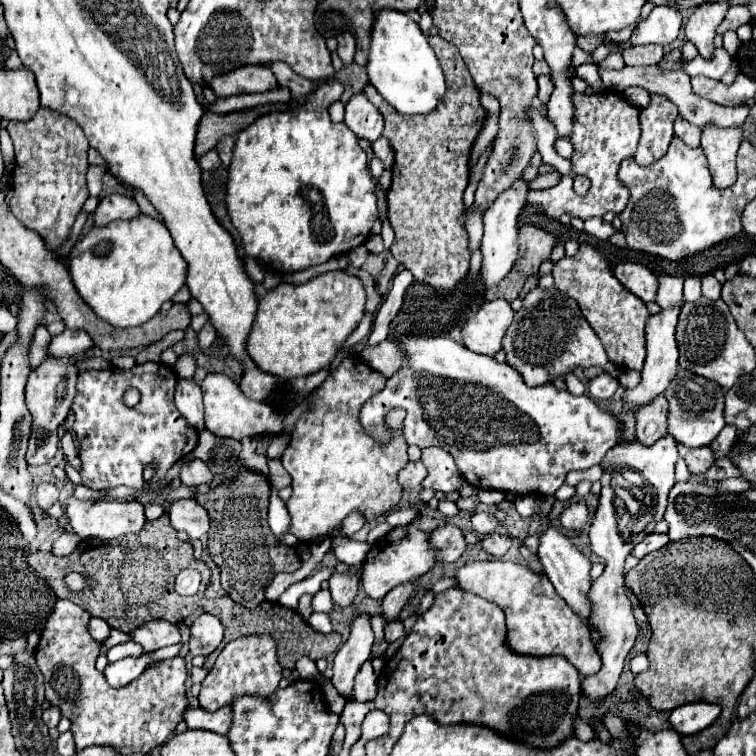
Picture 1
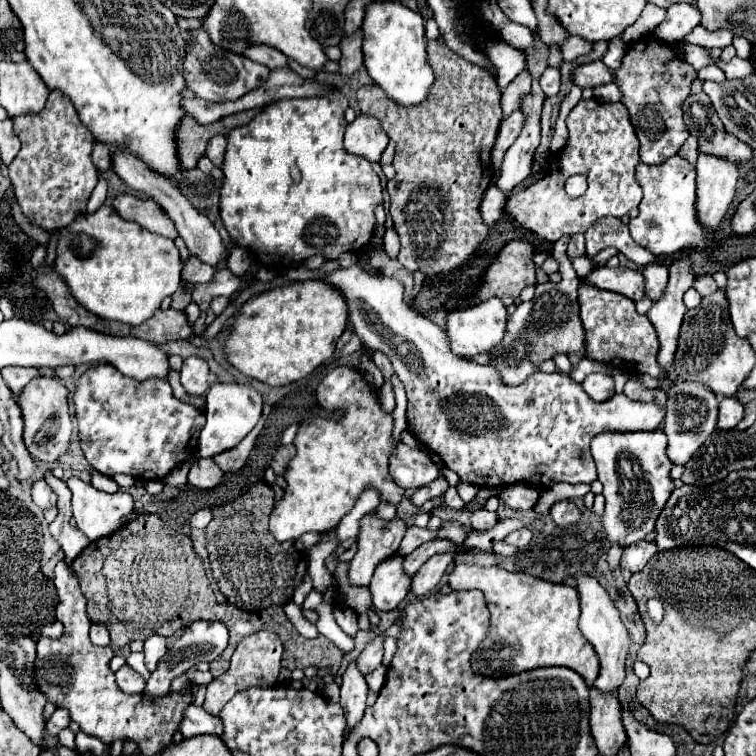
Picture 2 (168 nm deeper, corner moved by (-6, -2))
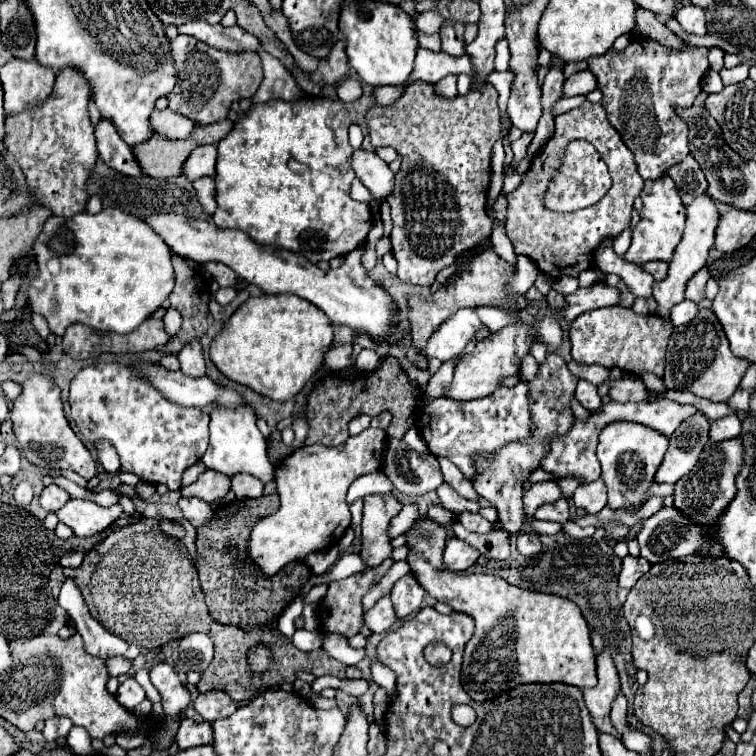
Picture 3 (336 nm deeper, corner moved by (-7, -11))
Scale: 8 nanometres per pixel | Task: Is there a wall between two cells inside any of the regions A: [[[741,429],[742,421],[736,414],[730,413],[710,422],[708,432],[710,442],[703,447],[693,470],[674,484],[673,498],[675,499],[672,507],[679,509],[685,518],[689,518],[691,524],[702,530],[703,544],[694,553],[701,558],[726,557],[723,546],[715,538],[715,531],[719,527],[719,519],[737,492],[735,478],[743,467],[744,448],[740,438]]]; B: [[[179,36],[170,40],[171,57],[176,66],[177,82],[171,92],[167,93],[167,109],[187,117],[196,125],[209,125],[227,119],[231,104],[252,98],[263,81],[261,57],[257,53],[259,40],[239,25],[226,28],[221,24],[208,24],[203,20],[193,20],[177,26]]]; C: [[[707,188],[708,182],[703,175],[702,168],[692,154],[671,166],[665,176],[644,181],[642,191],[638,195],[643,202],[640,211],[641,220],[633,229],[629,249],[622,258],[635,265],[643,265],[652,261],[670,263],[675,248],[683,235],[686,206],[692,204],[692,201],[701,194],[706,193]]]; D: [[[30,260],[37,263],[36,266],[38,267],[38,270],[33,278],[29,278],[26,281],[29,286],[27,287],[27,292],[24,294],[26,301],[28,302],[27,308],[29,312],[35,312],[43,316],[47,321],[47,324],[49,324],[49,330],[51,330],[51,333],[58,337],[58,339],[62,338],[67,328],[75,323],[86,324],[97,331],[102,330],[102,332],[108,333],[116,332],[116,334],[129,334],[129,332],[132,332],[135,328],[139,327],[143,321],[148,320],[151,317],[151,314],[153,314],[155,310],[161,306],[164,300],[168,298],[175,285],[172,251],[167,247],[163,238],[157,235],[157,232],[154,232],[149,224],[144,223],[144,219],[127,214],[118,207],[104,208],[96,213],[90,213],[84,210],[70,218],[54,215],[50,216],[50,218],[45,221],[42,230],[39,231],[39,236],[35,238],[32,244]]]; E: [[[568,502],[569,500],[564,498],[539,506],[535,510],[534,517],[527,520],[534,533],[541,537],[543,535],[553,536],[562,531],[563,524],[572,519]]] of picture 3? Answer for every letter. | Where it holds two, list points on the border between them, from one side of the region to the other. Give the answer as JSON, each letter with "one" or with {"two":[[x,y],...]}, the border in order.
{"A":{"two":[[739,437],[732,437],[722,441],[710,441]]},"B":{"two":[[179,34],[191,35],[208,45],[222,49],[231,51],[254,50],[256,52]]},"C":{"two":[[666,176],[672,180],[681,203],[685,207]]},"D":"one","E":{"two":[[533,517],[546,521],[558,521],[562,524]]}}

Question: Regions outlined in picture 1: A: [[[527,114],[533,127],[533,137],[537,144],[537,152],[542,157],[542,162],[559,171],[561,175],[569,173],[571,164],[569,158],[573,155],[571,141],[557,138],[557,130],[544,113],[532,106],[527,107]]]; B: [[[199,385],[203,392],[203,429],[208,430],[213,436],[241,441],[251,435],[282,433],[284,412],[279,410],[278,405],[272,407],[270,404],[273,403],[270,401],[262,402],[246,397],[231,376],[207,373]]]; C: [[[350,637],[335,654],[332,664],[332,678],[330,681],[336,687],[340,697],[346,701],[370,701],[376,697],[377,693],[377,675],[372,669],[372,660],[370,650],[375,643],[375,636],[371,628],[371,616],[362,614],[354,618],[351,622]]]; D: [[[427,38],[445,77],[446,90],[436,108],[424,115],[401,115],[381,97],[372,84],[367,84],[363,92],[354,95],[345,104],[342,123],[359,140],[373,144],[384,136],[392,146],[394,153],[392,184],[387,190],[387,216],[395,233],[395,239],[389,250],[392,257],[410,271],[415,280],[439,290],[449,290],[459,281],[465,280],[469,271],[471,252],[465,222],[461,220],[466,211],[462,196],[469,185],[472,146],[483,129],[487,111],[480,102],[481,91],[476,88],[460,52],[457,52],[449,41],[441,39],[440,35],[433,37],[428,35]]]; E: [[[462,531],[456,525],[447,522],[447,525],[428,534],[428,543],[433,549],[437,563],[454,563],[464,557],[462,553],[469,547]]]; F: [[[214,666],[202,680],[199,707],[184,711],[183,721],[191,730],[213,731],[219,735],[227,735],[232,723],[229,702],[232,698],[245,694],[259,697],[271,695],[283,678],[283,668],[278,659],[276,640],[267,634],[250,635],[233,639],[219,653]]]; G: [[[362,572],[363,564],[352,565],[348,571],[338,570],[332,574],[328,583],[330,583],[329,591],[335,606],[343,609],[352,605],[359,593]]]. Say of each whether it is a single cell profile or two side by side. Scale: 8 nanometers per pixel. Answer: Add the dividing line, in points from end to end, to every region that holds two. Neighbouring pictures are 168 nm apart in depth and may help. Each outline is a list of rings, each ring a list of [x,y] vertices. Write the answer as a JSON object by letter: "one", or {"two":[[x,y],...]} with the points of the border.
{"A":{"two":[[557,138],[553,142],[553,150],[568,160]]},"B":"one","C":{"two":[[370,658],[359,667],[355,674],[352,687],[353,699]]},"D":{"two":[[363,91],[366,98],[382,115],[383,135]]},"E":"one","F":{"two":[[228,705],[225,704],[212,711],[201,706],[199,707]]},"G":"one"}

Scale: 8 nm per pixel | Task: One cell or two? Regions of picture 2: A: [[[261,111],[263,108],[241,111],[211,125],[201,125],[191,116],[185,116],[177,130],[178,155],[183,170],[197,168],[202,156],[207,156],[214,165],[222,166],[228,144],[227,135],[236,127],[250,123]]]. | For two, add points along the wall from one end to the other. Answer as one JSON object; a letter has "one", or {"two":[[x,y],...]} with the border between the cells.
{"A":{"two":[[226,136],[224,134],[216,134],[209,141],[205,149],[205,155]]}}

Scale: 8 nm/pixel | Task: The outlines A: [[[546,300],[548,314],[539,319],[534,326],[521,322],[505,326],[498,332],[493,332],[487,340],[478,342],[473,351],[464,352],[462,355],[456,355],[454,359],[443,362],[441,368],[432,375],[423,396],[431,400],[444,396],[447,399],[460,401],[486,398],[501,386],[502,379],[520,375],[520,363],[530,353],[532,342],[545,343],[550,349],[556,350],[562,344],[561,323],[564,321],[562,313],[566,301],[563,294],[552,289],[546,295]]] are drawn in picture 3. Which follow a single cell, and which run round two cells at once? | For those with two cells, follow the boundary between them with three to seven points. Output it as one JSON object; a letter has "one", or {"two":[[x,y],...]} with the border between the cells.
{"A":{"two":[[460,355],[454,365],[451,380],[445,387],[443,395]]}}

